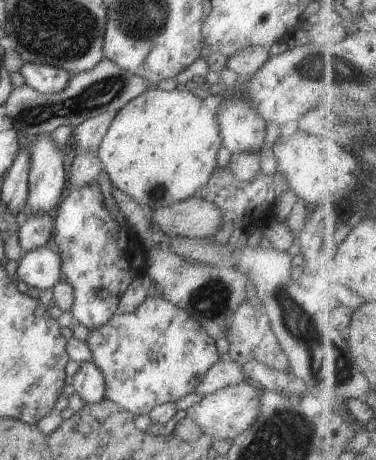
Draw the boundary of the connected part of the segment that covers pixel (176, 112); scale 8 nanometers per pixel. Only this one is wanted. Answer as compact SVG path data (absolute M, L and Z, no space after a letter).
M147 88L115 112L98 146L98 159L102 162L110 184L130 196L137 204L150 209L168 207L179 199L194 195L206 183L217 162L215 154L222 144L215 112L207 109L200 98L185 88L164 91Z

